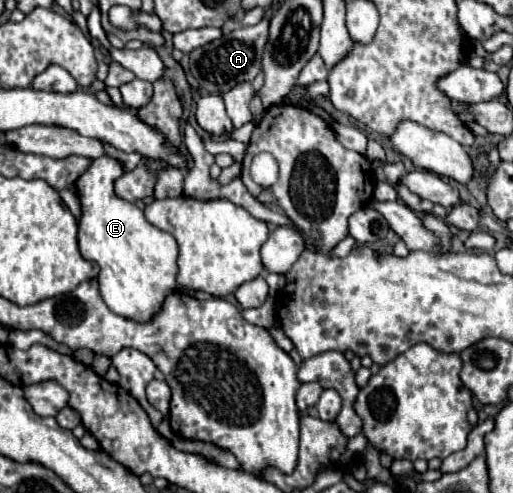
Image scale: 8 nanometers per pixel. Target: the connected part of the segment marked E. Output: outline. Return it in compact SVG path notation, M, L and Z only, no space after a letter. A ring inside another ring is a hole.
M99 157L99 159L91 161L89 169L85 169L85 173L81 173L81 177L75 181L75 189L79 193L79 203L81 203L79 251L85 259L95 261L101 267L97 281L99 281L101 297L107 303L107 307L113 313L123 315L127 319L149 321L159 311L163 299L177 289L175 275L177 275L179 249L177 249L177 241L173 239L171 233L165 233L165 231L153 227L135 203L129 203L129 201L117 197L115 181L121 177L121 173L123 173L123 167L117 159Z

